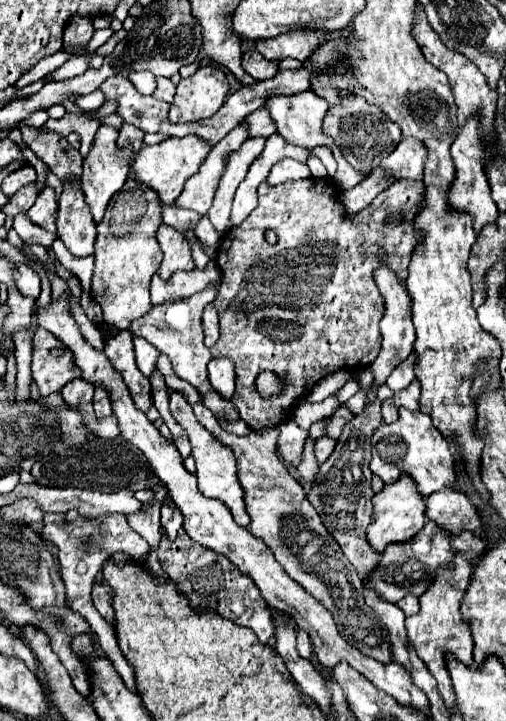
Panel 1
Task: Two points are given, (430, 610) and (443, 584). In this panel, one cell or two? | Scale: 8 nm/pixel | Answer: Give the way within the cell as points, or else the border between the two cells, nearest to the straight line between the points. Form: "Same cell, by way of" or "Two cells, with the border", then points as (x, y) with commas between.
Same cell, by way of (436, 597)

